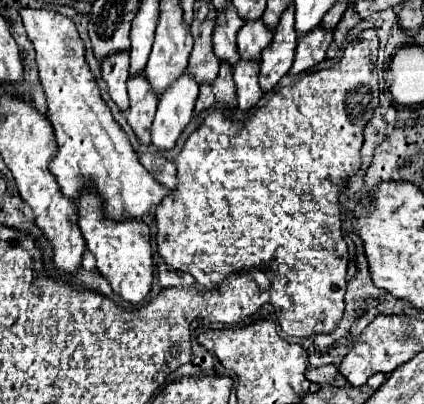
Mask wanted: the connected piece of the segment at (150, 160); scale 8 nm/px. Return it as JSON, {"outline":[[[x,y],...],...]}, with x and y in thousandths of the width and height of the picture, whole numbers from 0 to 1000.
{"outline":[[[335,381],[330,386],[330,401],[335,411],[382,455],[392,460],[396,470],[415,470],[420,460],[420,441],[415,441],[415,406],[392,396],[392,391],[377,391],[377,386],[363,386],[363,381]]]}

